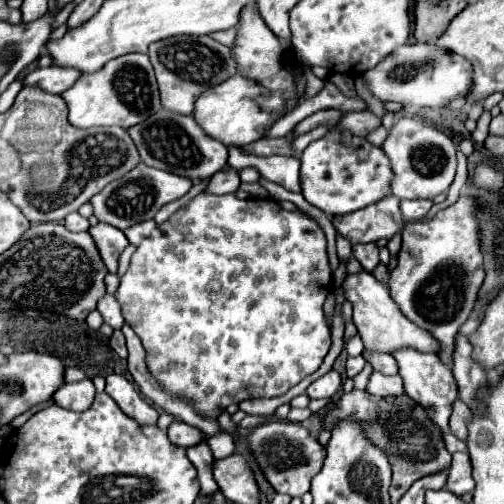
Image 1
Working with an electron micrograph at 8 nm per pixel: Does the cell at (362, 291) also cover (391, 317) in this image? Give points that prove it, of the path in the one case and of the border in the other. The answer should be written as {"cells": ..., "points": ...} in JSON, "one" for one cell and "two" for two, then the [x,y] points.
{"cells":"one","points":[[377,304]]}

